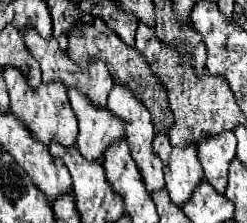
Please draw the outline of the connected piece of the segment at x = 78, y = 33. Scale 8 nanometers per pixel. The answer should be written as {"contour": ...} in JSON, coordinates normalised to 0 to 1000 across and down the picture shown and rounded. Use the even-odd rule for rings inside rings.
{"contour":[[[385,85],[377,112],[312,112],[287,148],[279,148],[279,220],[271,220],[279,265],[296,265],[312,291],[352,300],[368,274],[401,265],[409,283],[425,283],[441,300],[441,327],[457,345],[466,372],[522,390],[522,408],[538,408],[538,426],[555,444],[571,444],[571,462],[587,462],[587,480],[611,507],[619,534],[619,570],[628,570],[628,605],[644,596],[684,596],[684,570],[700,561],[700,507],[684,489],[676,462],[676,408],[668,390],[619,345],[603,283],[587,283],[579,247],[563,247],[555,220],[514,211],[506,193],[490,193],[490,175],[474,166],[466,139],[449,139],[409,85]]]}

